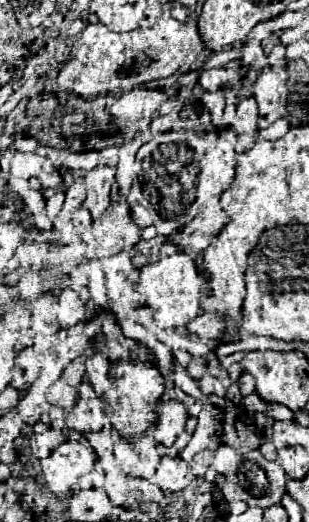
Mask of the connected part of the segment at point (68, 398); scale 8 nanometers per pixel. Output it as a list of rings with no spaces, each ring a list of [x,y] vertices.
[[[84,357],[74,359],[66,367],[62,377],[48,389],[48,403],[60,407],[62,411],[68,411],[78,399],[78,387],[80,387],[80,381],[84,375],[86,375]]]

